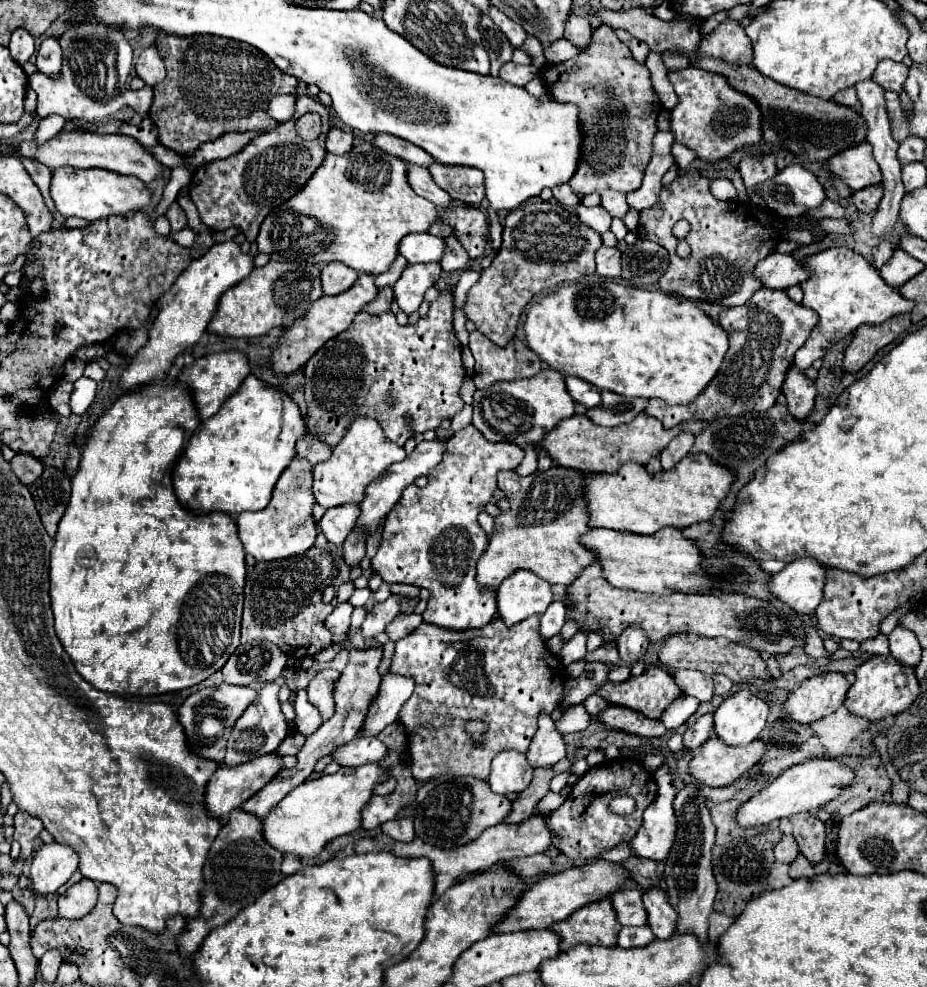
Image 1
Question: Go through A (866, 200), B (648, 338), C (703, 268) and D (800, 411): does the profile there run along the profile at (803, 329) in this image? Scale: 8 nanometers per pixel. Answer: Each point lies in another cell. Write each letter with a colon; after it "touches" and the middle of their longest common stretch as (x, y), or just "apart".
A: apart
B: touches (709, 382)
C: touches (746, 301)
D: touches (783, 381)

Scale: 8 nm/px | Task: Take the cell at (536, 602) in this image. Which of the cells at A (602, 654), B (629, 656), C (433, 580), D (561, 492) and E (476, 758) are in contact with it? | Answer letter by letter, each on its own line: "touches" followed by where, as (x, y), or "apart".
A: apart
B: apart
C: touches (495, 604)
D: touches (526, 569)
E: touches (517, 622)

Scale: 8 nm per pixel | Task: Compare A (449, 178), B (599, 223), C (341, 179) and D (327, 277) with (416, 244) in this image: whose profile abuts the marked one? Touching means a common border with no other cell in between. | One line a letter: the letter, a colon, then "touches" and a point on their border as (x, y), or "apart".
A: apart
B: apart
C: touches (405, 236)
D: apart

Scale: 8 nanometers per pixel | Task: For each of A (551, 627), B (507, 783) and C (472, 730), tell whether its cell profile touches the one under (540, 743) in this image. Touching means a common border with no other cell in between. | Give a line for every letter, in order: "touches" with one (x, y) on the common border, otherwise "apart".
A: apart
B: touches (528, 761)
C: apart

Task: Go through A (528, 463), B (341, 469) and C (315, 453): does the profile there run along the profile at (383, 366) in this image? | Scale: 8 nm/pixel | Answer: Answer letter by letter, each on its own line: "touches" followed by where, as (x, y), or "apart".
A: apart
B: touches (379, 425)
C: touches (320, 437)

